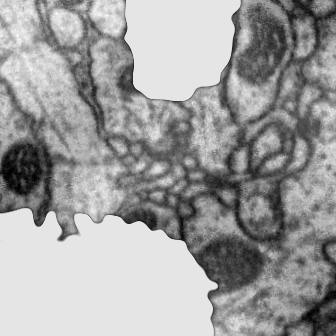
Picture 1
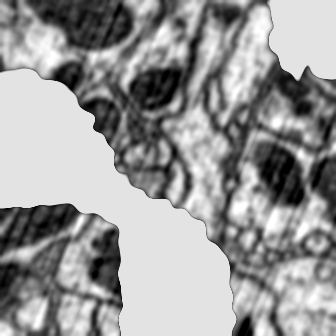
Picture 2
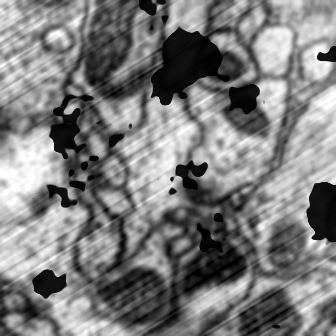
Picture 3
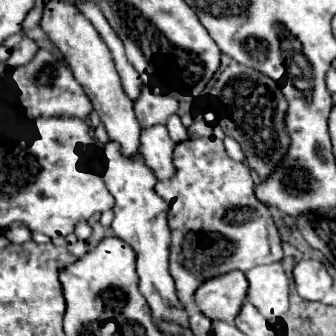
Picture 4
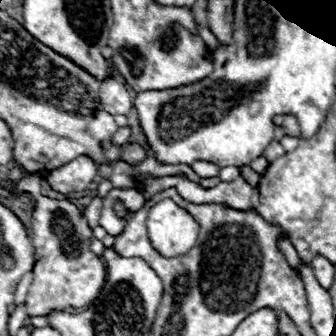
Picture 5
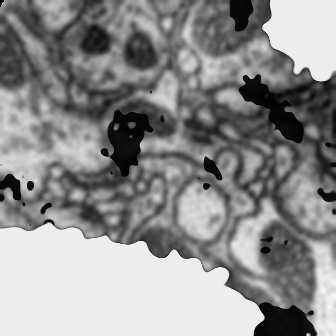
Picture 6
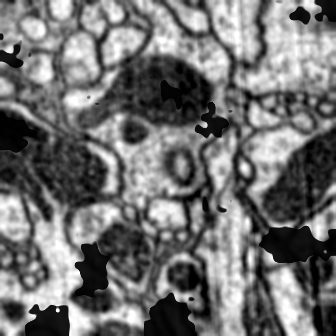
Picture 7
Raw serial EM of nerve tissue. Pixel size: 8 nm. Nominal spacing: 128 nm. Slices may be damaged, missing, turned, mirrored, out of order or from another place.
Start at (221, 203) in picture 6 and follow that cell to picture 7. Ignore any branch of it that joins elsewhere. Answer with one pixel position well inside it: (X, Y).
(179, 165)

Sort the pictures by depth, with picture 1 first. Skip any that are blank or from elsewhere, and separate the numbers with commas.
1, 3, 4, 2, 7, 5, 6

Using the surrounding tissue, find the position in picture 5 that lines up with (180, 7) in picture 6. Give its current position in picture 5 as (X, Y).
(86, 49)

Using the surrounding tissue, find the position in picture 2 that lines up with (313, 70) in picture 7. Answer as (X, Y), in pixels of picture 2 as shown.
(298, 282)

